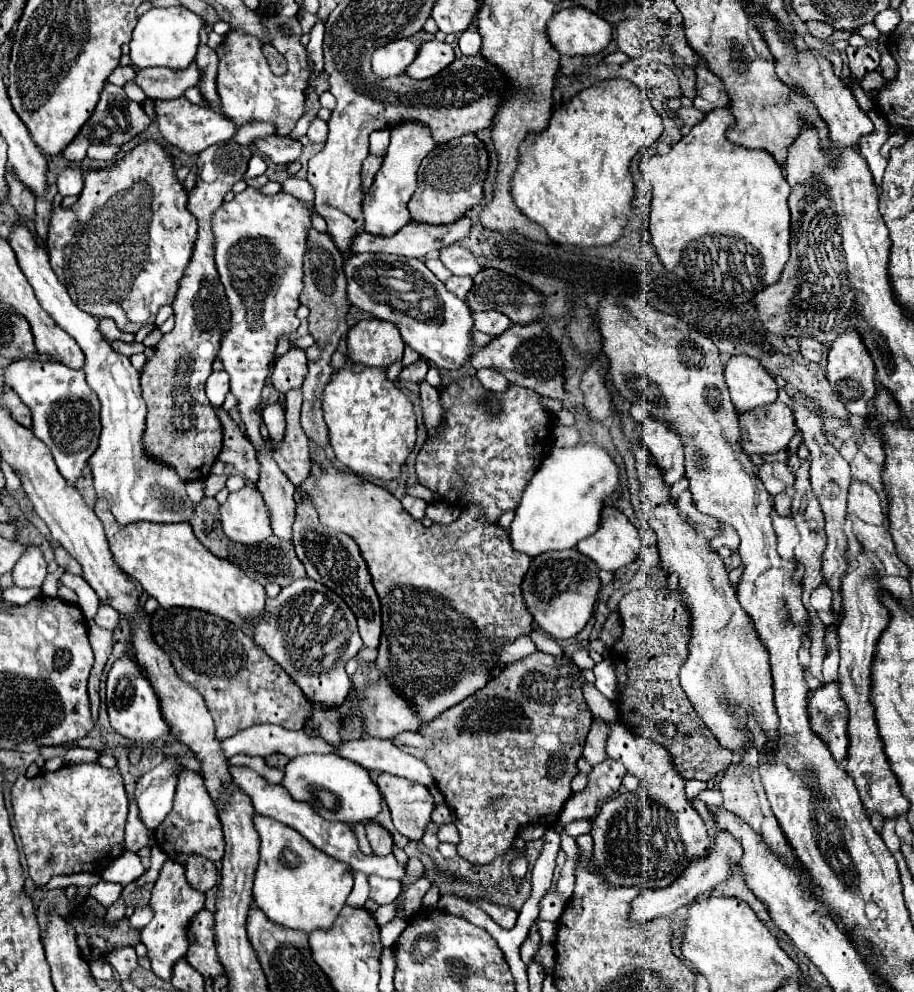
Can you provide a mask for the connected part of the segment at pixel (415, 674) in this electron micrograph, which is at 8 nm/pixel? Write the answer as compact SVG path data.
M313 463L310 476L302 482L300 491L304 495L308 495L308 499L298 499L298 501L314 505L314 509L316 509L316 513L320 517L320 523L324 527L330 527L334 531L342 531L342 533L350 535L356 541L356 545L358 545L358 549L360 549L360 553L362 553L362 557L364 557L364 561L368 565L368 571L372 575L374 589L376 589L376 593L380 597L380 603L382 603L382 623L384 625L382 625L382 639L380 639L376 669L378 669L378 673L382 677L388 679L388 683L394 687L394 691L398 691L398 695L402 695L412 705L412 709L416 711L416 715L418 715L418 719L422 723L430 723L442 711L454 707L456 703L460 703L468 695L472 695L478 689L486 687L488 681L492 679L494 669L496 669L496 665L494 665L494 657L496 655L494 653L498 653L500 645L504 641L512 643L512 639L518 639L522 635L530 635L530 631L532 631L532 615L526 611L526 607L522 603L522 595L520 595L520 583L522 583L522 577L526 575L526 571L530 567L530 557L526 553L514 551L512 545L510 545L508 533L500 525L486 523L486 519L482 519L482 511L478 511L478 507L464 507L460 517L454 523L450 523L450 525L434 523L430 529L424 529L424 525L418 519L414 519L410 513L404 511L400 501L390 491L386 491L386 489L382 489L382 487L370 483L370 481L364 481L362 477L356 477L356 475L350 475L350 473L342 473L332 463Z

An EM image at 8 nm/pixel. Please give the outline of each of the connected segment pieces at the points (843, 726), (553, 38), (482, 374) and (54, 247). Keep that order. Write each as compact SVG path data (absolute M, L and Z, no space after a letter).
M838 681L810 695L810 717L814 731L830 747L834 759L844 761L848 755L848 705L842 699Z
M566 7L550 19L548 37L560 55L596 55L608 47L612 27L584 7Z
M480 369L477 371L476 376L482 385L486 385L490 391L502 391L502 389L508 387L508 381L494 369Z
M144 139L132 151L128 151L122 159L116 159L112 165L102 167L102 169L88 169L84 173L84 189L82 189L76 205L72 205L70 209L64 209L64 207L52 209L52 221L50 221L50 231L48 231L48 249L50 249L50 265L52 265L54 273L58 275L58 279L62 279L62 283L70 291L70 297L74 299L74 303L78 303L78 307L82 307L82 311L96 315L96 317L110 317L116 321L116 325L122 331L128 331L128 333L136 333L144 323L152 323L158 309L162 305L170 305L174 301L176 291L180 287L180 279L182 279L184 269L188 267L192 251L194 251L198 223L196 223L196 217L190 215L190 211L188 211L188 191L178 181L174 171L176 169L174 169L172 155L158 141Z

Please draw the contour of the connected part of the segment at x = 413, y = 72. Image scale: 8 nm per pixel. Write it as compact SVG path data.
M426 41L426 43L422 43L414 63L410 67L406 67L406 73L412 79L428 79L428 77L434 77L436 73L440 73L452 61L454 61L454 51L448 43Z

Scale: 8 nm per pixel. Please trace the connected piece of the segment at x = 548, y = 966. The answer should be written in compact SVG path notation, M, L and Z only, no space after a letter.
M540 945L540 951L534 955L534 959L544 965L544 969L546 969L548 975L552 975L552 969L554 969L554 951L550 947Z

